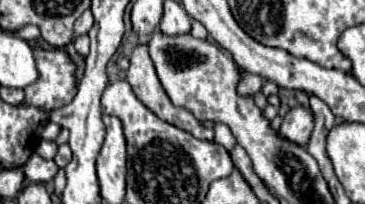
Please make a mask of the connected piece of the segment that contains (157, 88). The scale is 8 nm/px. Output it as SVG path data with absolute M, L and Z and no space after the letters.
M139 45L133 49L131 55L131 67L127 71L127 83L131 85L137 99L153 111L161 121L175 125L187 133L191 133L197 139L213 139L213 129L203 127L199 119L195 119L189 111L175 109L171 99L167 97L163 85L159 83L159 77L155 75L155 67L147 55L147 45Z

